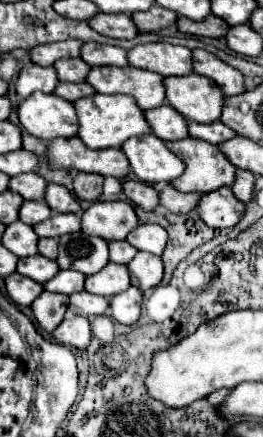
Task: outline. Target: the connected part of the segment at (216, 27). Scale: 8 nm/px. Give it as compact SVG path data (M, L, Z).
M206 16L200 22L188 20L188 18L178 18L176 20L176 28L182 34L192 34L192 36L208 36L208 38L222 38L224 32L228 30L228 24L224 24L224 20L220 20L218 16Z

